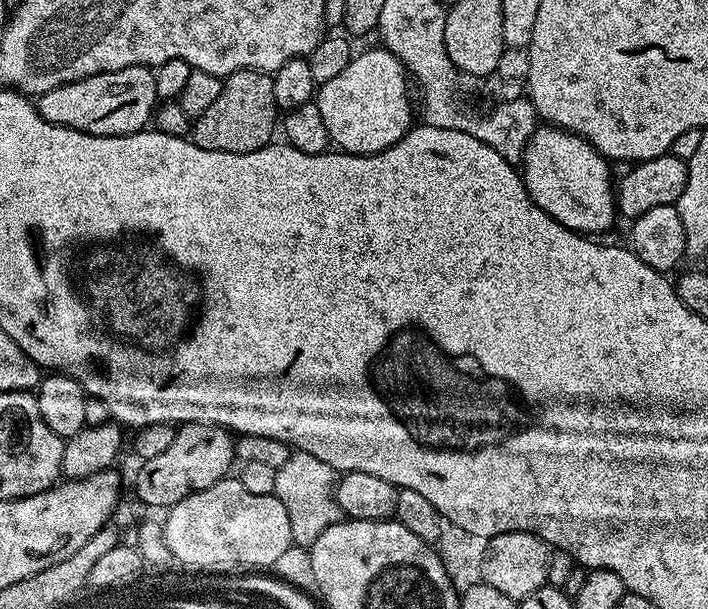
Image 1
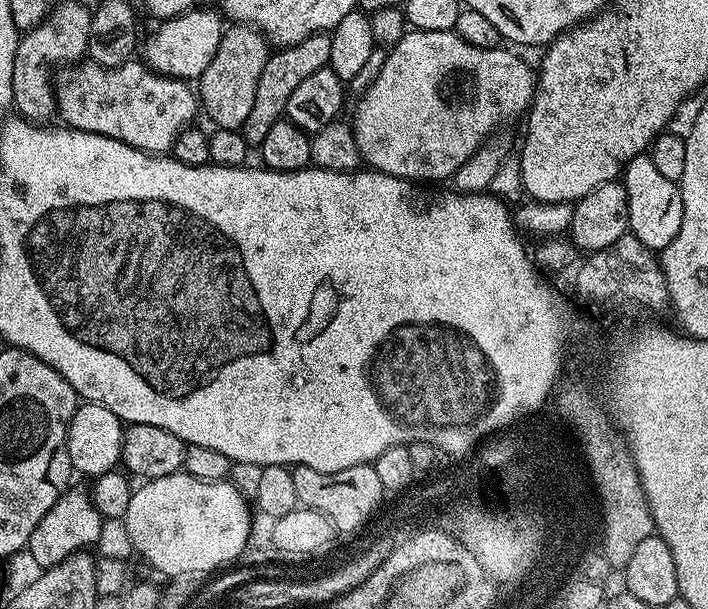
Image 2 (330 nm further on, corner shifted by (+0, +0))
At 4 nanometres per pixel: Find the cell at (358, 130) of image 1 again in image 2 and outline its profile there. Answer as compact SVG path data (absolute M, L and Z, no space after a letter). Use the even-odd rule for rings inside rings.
M415 30L405 31L404 37L396 43L385 58L385 65L381 73L375 78L372 85L363 89L360 101L356 104L356 120L354 119L354 131L356 141L360 147L360 154L369 169L385 172L387 176L400 176L403 180L413 182L428 182L424 180L444 180L455 177L456 171L471 158L475 152L484 147L486 141L493 135L495 128L508 124L525 115L531 109L532 101L536 98L536 86L538 83L537 73L520 56L515 56L513 49L508 46L497 46L495 48L479 48L470 46L455 31L443 32L442 30L426 30L418 32Z

